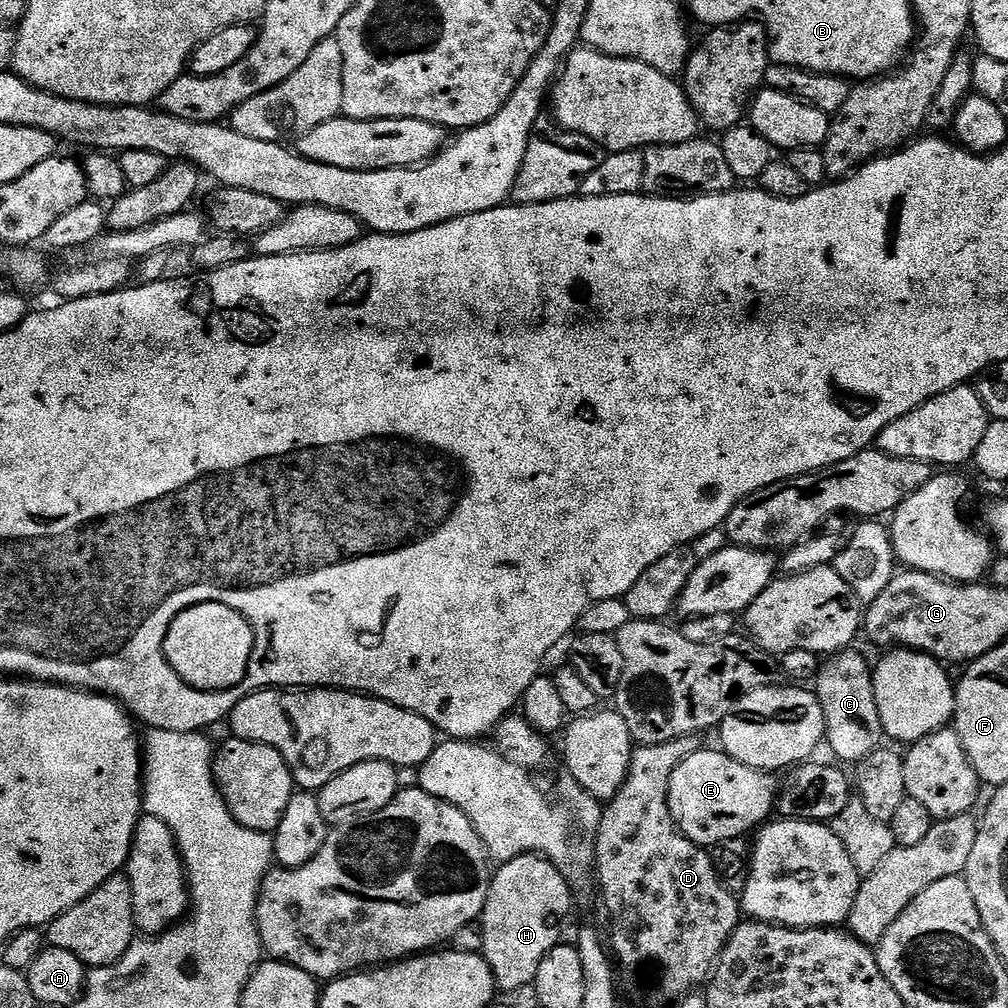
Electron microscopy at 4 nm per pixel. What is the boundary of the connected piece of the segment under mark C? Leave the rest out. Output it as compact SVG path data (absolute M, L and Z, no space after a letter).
M845 650L827 657L820 665L814 691L822 706L827 747L832 747L838 759L845 760L840 762L855 766L862 758L866 758L866 754L881 747L885 734L882 718L878 714L878 702L874 698L872 668L856 650Z

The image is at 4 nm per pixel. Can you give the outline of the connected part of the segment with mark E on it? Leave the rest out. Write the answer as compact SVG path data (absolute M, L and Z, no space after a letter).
M703 748L691 752L670 778L668 805L672 820L683 836L701 846L747 837L748 831L759 829L773 815L778 804L777 777L746 766L723 750Z

